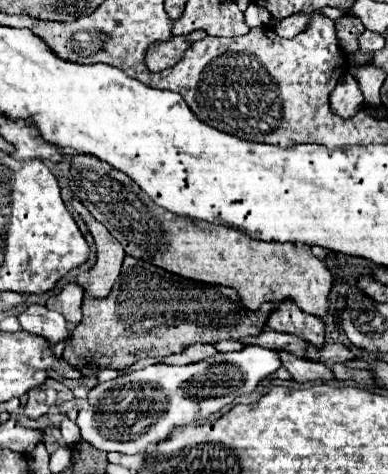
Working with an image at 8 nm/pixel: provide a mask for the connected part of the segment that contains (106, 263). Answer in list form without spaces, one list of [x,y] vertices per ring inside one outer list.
[[[73,199],[73,209],[83,217],[85,225],[91,231],[91,235],[95,239],[95,245],[97,245],[97,261],[95,261],[95,265],[89,271],[81,273],[77,277],[77,283],[87,293],[91,293],[93,297],[105,297],[111,291],[117,277],[119,277],[121,261],[125,257],[125,251],[119,245],[119,241],[83,207],[81,201]]]

